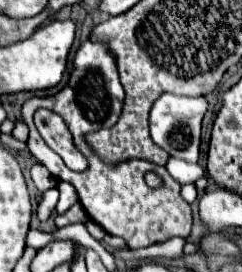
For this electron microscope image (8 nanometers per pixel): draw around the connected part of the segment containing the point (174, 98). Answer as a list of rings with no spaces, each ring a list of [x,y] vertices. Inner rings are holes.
[[[165,93],[161,95],[149,117],[149,127],[151,127],[151,137],[153,141],[165,149],[171,157],[179,157],[185,161],[197,161],[199,155],[199,143],[201,143],[201,121],[207,111],[207,101],[205,97],[185,97],[185,95],[173,95]]]

